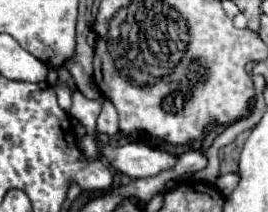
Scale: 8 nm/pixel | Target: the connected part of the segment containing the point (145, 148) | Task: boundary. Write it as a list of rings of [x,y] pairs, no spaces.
[[[138,141],[120,145],[120,147],[104,147],[102,153],[116,167],[116,171],[120,171],[132,179],[150,177],[150,175],[158,175],[166,169],[174,169],[174,165],[178,161],[176,155],[172,155],[164,149],[150,147],[146,143],[138,143]]]

